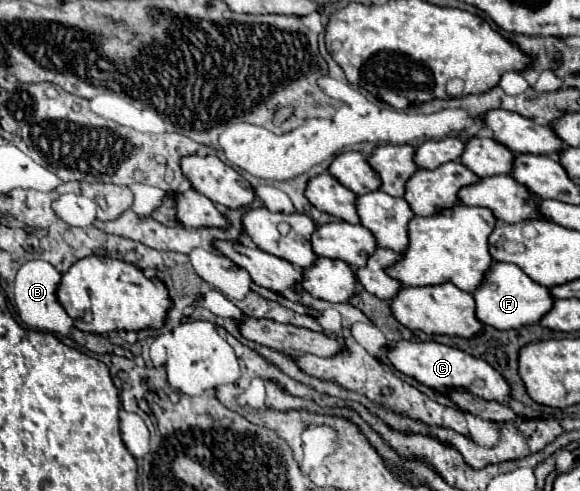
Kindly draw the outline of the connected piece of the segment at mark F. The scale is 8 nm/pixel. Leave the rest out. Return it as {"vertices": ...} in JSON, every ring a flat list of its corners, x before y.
{"vertices":[[494,261,490,271,486,273,484,285,474,291,476,299,476,317,494,329,518,329,524,325,538,323,542,315,554,307,554,299,550,299,550,289,534,283,518,265]]}

